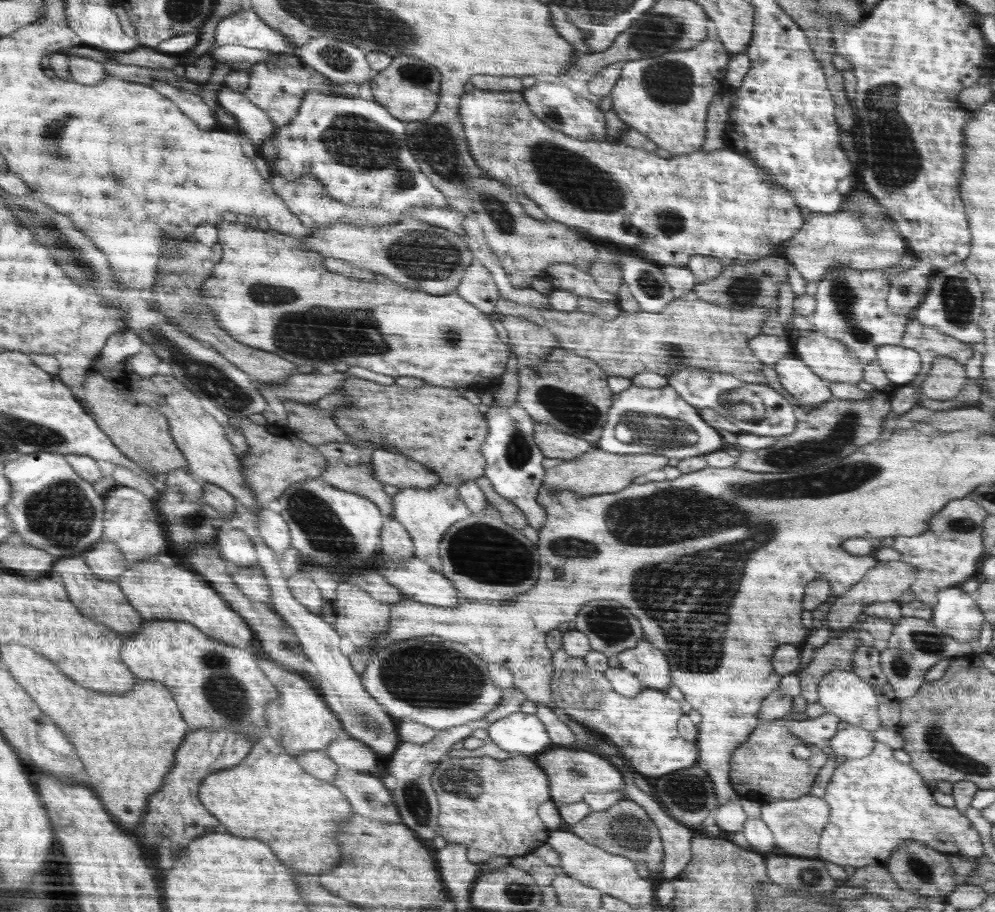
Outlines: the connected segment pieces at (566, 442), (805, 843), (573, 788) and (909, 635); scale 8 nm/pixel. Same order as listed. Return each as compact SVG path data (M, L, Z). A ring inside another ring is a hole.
M534 420L535 442L539 449L548 458L561 458L564 461L571 461L573 458L582 457L596 448L595 443L589 440L576 438L571 434L564 434L549 424Z
M808 794L794 800L777 800L760 806L760 819L771 830L775 846L783 848L788 855L814 859L818 856L818 840L830 819L830 806L824 797Z
M554 746L542 751L534 759L548 774L552 800L557 805L570 805L582 801L584 796L591 792L620 791L622 794L626 789L622 774L606 760L606 756L602 758L598 754L584 752L582 748Z
M902 617L896 622L886 644L887 648L879 652L879 663L897 699L914 696L924 685L924 674L930 666L938 664L940 660L970 655L973 649L973 645L958 642L944 634L930 620L914 617Z

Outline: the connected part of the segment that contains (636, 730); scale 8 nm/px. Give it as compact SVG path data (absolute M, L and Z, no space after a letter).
M564 649L554 653L553 665L555 672L551 686L556 708L618 746L626 764L630 764L638 774L646 778L664 777L697 763L697 744L684 740L676 728L676 722L682 716L680 704L668 698L666 692L644 687L635 697L621 695L605 673L592 669L583 657L569 655Z

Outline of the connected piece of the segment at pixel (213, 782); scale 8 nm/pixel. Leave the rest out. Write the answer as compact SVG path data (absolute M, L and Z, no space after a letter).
M262 736L242 763L232 769L212 773L210 778L203 782L199 797L211 814L221 820L226 831L238 837L258 838L269 843L280 862L296 866L293 870L320 874L334 870L336 865L342 864L343 849L338 837L339 830L346 824L347 819L354 816L350 801L339 787L302 770L295 757L289 755L282 743L276 742L275 738Z

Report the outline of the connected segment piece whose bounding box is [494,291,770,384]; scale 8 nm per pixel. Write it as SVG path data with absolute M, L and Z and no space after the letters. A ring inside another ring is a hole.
M692 291L667 304L663 311L638 311L621 313L612 320L604 320L580 310L562 312L554 309L538 309L500 298L495 312L512 315L539 323L559 340L559 348L574 352L592 360L607 376L632 379L640 372L654 372L672 376L687 368L732 374L750 384L768 384L764 374L765 364L752 355L748 342L762 332L769 308L752 307L732 310L704 300Z

